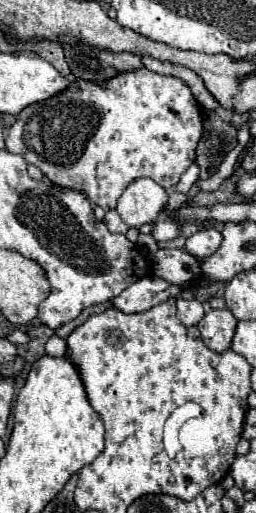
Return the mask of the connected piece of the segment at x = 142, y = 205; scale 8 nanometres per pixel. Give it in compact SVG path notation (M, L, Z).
M138 179L138 181L130 183L130 185L124 189L122 197L118 199L116 211L120 213L122 221L124 221L128 227L142 227L144 223L154 223L154 221L160 217L160 213L162 213L162 209L166 207L166 203L168 203L168 193L164 191L164 187L160 187L160 185L158 185L156 181L152 181L152 179Z

